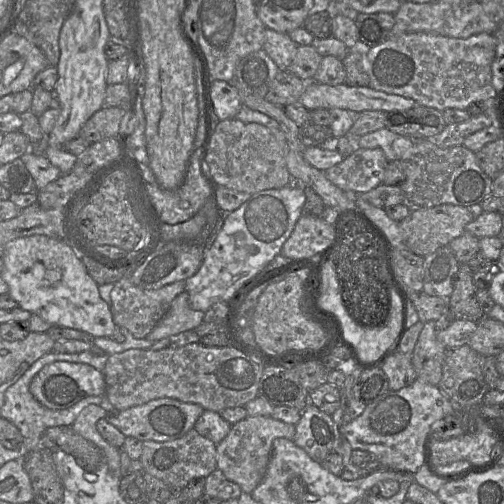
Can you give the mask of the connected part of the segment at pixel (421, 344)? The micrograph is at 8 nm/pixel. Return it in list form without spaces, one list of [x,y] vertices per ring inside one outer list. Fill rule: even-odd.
[[[435,321],[424,323],[412,353],[412,364],[418,380],[438,386],[443,372],[446,348],[438,341]]]

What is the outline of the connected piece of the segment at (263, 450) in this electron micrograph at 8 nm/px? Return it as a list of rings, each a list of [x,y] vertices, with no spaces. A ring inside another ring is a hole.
[[[247,416],[232,424],[229,433],[217,444],[217,468],[224,476],[238,484],[243,492],[252,491],[263,480],[272,455],[273,441],[276,438],[293,440],[295,425],[276,420],[271,416]]]

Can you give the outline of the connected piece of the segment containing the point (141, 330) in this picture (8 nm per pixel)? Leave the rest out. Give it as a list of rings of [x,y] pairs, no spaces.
[[[124,276],[111,291],[110,310],[116,326],[127,329],[137,339],[146,338],[165,315],[172,301],[185,291],[185,281],[176,281],[159,289],[145,290],[137,287],[130,276]]]

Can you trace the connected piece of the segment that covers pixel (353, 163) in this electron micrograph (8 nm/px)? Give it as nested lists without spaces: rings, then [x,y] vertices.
[[[358,148],[325,175],[346,193],[365,193],[383,183],[388,162],[381,148]]]

